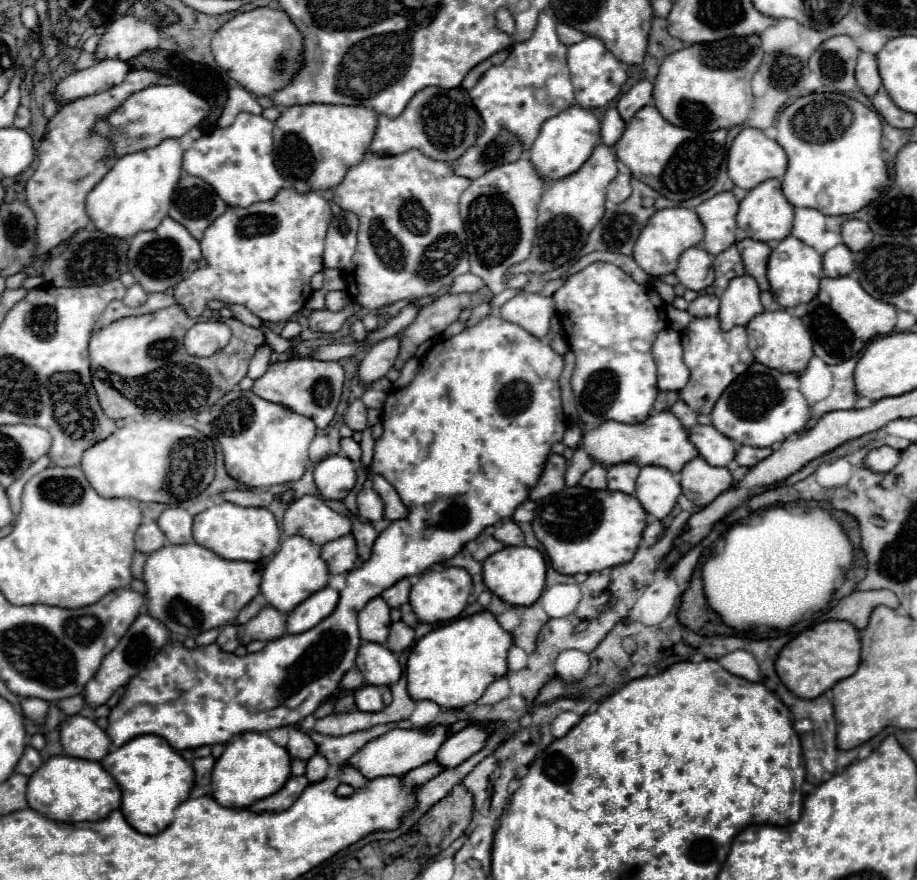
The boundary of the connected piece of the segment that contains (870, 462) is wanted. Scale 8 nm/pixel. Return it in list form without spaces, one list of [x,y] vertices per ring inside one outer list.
[[[880,446],[868,452],[868,456],[864,458],[864,466],[872,472],[888,472],[896,466],[896,462],[900,460],[898,450],[890,448],[890,446]]]

